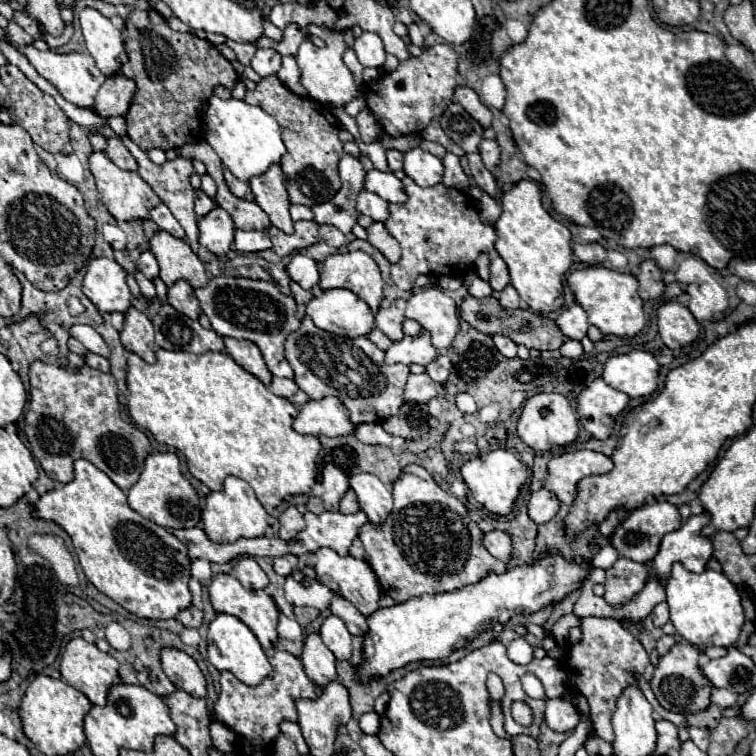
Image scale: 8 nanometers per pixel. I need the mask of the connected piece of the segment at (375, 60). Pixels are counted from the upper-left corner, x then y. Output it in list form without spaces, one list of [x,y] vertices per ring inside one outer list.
[[[363,32],[355,44],[353,50],[359,58],[359,62],[363,66],[371,66],[371,68],[381,68],[385,64],[385,48],[383,42],[379,40],[379,36],[371,34],[371,32]]]

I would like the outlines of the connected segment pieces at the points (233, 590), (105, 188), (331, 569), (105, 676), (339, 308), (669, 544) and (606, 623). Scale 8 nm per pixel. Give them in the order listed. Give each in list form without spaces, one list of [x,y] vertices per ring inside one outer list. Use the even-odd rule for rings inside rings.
[[[217,574],[213,578],[213,582],[209,584],[209,598],[211,598],[211,604],[213,604],[213,610],[217,614],[231,614],[235,618],[239,618],[243,624],[249,626],[249,630],[257,636],[259,644],[267,650],[271,648],[275,642],[277,642],[277,616],[279,616],[279,610],[273,602],[273,598],[265,592],[265,590],[247,590],[241,586],[241,582],[231,576],[231,574]]]
[[[93,152],[89,156],[89,170],[91,170],[93,178],[95,178],[95,186],[97,186],[97,192],[101,196],[101,202],[105,204],[109,214],[119,222],[147,220],[149,218],[149,210],[161,204],[159,196],[151,190],[151,186],[139,174],[121,170],[103,152]]]
[[[321,548],[319,552],[315,552],[315,574],[321,584],[325,584],[329,590],[349,600],[363,616],[371,616],[379,608],[377,602],[381,596],[381,588],[375,572],[365,560],[357,560],[353,556],[339,556],[331,552],[331,548]]]
[[[73,638],[61,656],[63,680],[83,692],[91,704],[103,706],[107,692],[119,682],[119,662],[83,638]]]
[[[345,288],[321,292],[321,296],[307,304],[307,316],[317,328],[347,338],[367,336],[375,328],[375,314],[371,308]]]
[[[703,512],[685,520],[679,530],[669,532],[651,562],[653,576],[667,580],[675,562],[681,562],[691,572],[707,570],[707,562],[713,558],[713,544],[709,536],[701,534],[701,530],[705,524],[709,524],[709,520],[711,516]]]
[[[595,616],[583,618],[581,632],[583,632],[581,642],[573,644],[569,648],[569,656],[567,656],[567,664],[573,664],[573,668],[567,668],[569,682],[573,684],[573,688],[577,688],[581,694],[587,696],[591,714],[593,714],[595,732],[603,740],[613,742],[611,716],[615,712],[619,692],[623,692],[623,688],[627,684],[635,682],[635,678],[629,672],[633,672],[633,670],[645,672],[645,668],[649,664],[649,656],[647,656],[645,648],[639,644],[639,640],[633,638],[633,634],[629,630],[625,630],[621,626],[621,622],[615,618],[595,618]]]

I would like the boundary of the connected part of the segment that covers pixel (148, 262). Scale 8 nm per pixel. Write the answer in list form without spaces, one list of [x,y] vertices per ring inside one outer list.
[[[149,250],[141,254],[141,258],[139,258],[139,268],[141,268],[141,272],[143,272],[149,280],[153,280],[153,278],[157,278],[157,276],[159,276],[157,260],[155,260],[155,256],[153,256]]]

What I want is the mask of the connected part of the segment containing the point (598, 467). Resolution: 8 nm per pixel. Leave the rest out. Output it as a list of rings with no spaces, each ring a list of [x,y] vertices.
[[[593,450],[567,452],[549,462],[545,488],[555,492],[561,502],[571,504],[577,496],[577,482],[585,476],[611,472],[613,462],[609,456]]]

